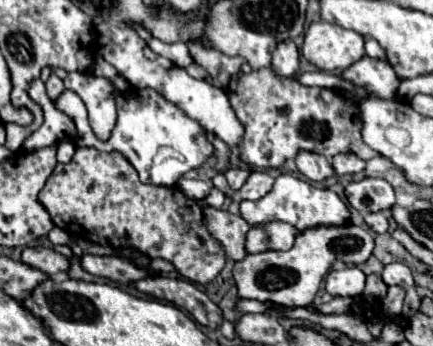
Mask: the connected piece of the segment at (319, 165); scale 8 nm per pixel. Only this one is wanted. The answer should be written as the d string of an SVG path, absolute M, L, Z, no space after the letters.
M298 152L296 156L296 166L298 170L312 182L324 182L326 178L334 176L334 170L326 158L320 154L310 154L310 152Z

